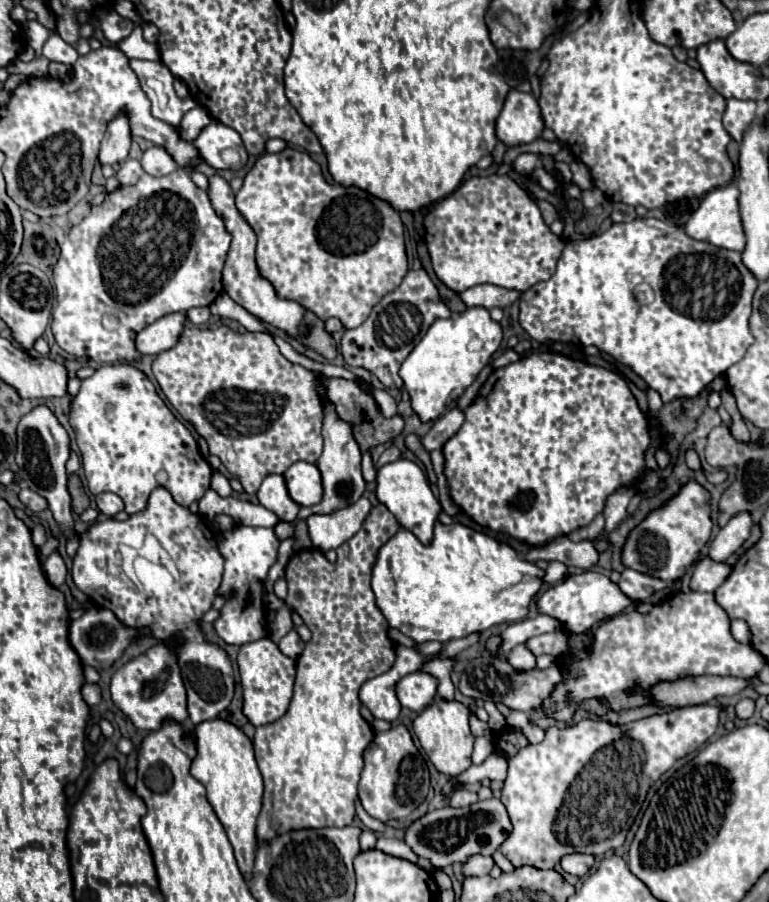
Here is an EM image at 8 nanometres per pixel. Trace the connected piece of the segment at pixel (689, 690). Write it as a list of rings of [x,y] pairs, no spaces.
[[[701,675],[687,677],[675,683],[659,683],[653,689],[655,705],[699,705],[713,697],[733,697],[749,685],[749,679],[741,677],[719,677],[719,675]]]

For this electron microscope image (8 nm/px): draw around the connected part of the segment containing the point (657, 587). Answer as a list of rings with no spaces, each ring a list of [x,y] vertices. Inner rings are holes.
[[[625,569],[621,573],[621,579],[619,579],[619,589],[631,599],[631,601],[645,601],[649,599],[655,591],[661,591],[665,589],[667,583],[657,579],[657,577],[651,577],[651,575],[645,575],[645,573],[639,573],[635,569]]]

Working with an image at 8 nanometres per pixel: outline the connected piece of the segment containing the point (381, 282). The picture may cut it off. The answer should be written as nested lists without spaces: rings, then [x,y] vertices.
[[[287,147],[281,153],[261,155],[235,195],[235,203],[257,233],[257,265],[261,275],[273,283],[279,297],[301,303],[323,321],[337,317],[345,329],[359,327],[381,297],[397,289],[407,275],[409,265],[399,213],[387,201],[359,187],[327,183],[321,165],[305,151]]]

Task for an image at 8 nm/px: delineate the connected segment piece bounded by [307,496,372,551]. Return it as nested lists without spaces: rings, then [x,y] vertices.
[[[361,497],[353,505],[347,505],[339,511],[319,515],[313,513],[307,517],[309,537],[313,541],[313,547],[319,551],[337,549],[341,543],[351,539],[363,525],[367,513],[372,505],[367,497]]]

